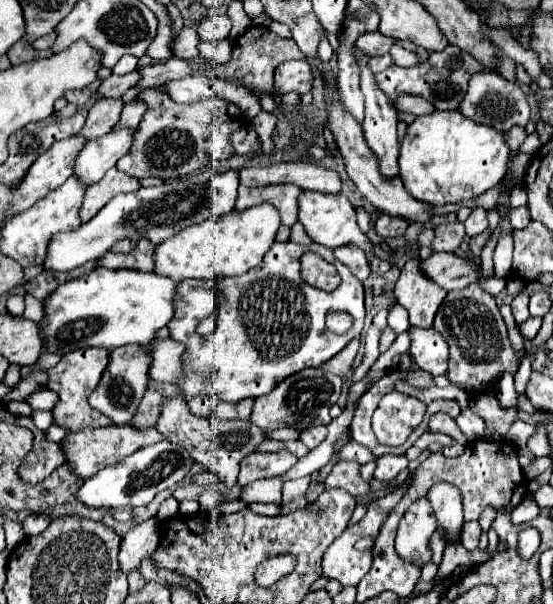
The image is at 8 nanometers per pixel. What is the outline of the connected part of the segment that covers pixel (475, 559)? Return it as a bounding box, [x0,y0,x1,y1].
[433,543,487,585]

